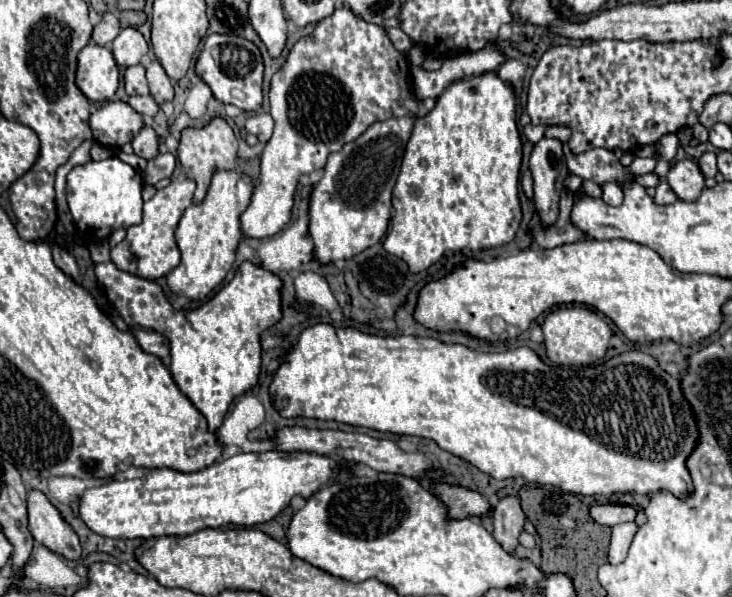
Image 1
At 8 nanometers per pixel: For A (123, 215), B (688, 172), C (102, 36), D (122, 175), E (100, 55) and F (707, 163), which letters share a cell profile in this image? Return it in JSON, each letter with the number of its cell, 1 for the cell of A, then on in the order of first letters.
{"A":1,"B":2,"C":3,"D":1,"E":4,"F":5}

